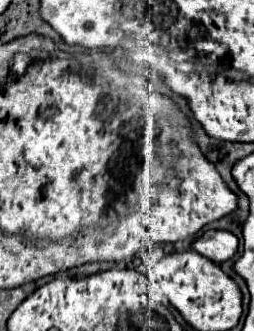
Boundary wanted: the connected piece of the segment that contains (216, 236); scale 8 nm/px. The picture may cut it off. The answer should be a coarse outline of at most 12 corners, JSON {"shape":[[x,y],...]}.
{"shape":[[208,230],[192,248],[220,264],[236,254],[238,238]]}

